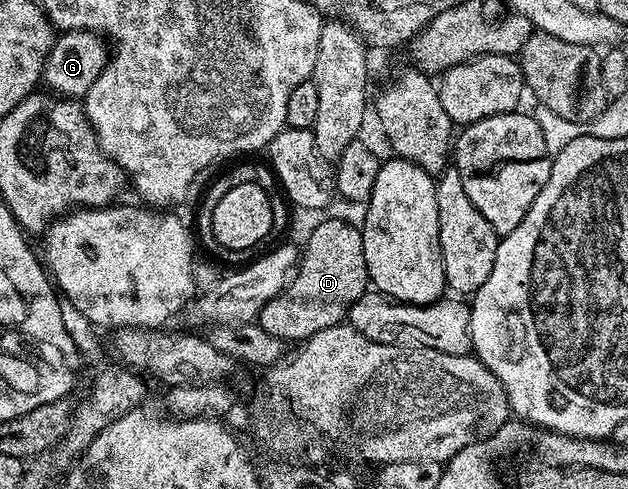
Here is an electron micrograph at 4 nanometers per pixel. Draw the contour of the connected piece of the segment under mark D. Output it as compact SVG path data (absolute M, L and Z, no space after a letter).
M324 219L308 235L308 244L298 259L298 266L283 291L261 309L258 322L262 329L285 341L306 341L322 329L345 322L348 311L369 290L370 280L362 230L344 219Z

